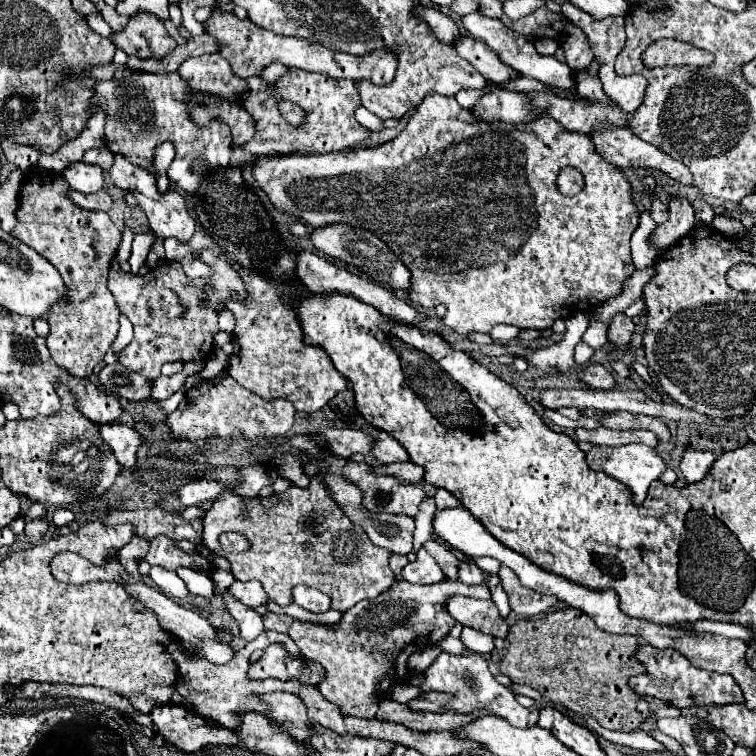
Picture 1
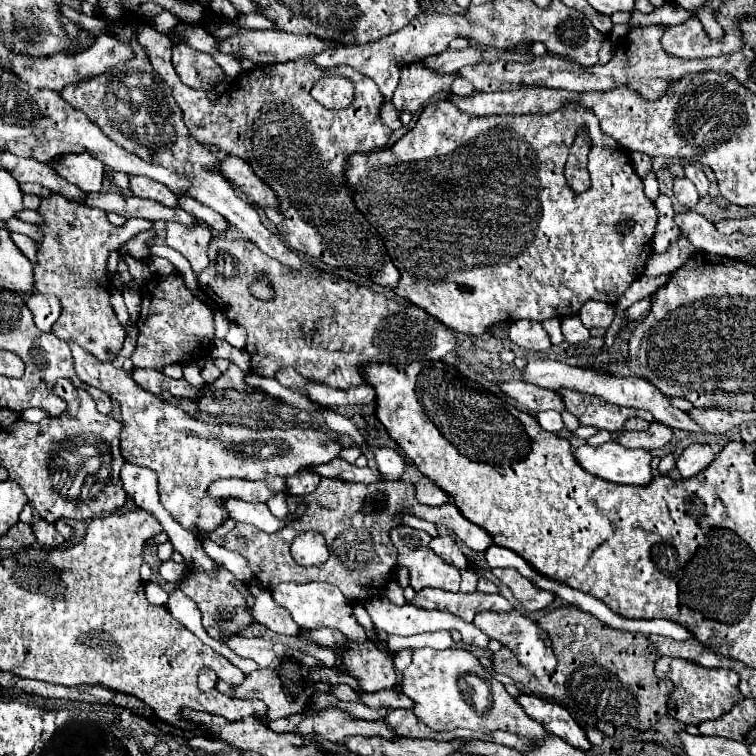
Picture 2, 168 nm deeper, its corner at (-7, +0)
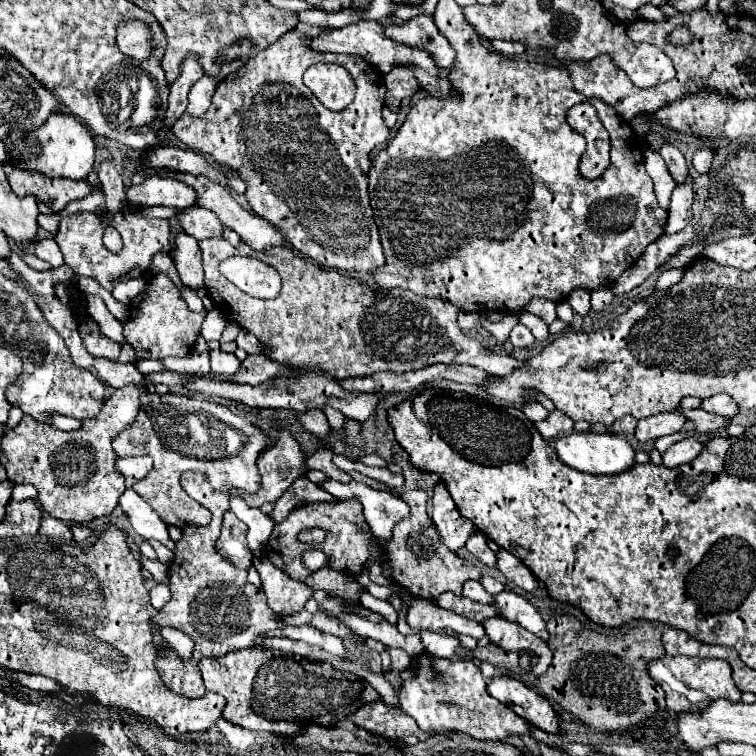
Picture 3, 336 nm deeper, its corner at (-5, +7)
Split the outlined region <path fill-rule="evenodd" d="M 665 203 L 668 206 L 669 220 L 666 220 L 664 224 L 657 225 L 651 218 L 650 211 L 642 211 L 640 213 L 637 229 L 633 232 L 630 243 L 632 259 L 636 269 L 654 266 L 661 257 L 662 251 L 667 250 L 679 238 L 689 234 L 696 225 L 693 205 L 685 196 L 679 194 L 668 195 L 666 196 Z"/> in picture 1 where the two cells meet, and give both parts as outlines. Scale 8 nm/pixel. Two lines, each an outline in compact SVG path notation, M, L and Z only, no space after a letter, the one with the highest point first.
M668 195L665 203L668 206L669 220L658 225L652 234L652 245L662 251L689 234L696 225L693 205L685 196Z
M642 211L630 243L636 269L654 266L661 257L662 250L652 245L652 234L656 228L658 225L651 218L650 211Z

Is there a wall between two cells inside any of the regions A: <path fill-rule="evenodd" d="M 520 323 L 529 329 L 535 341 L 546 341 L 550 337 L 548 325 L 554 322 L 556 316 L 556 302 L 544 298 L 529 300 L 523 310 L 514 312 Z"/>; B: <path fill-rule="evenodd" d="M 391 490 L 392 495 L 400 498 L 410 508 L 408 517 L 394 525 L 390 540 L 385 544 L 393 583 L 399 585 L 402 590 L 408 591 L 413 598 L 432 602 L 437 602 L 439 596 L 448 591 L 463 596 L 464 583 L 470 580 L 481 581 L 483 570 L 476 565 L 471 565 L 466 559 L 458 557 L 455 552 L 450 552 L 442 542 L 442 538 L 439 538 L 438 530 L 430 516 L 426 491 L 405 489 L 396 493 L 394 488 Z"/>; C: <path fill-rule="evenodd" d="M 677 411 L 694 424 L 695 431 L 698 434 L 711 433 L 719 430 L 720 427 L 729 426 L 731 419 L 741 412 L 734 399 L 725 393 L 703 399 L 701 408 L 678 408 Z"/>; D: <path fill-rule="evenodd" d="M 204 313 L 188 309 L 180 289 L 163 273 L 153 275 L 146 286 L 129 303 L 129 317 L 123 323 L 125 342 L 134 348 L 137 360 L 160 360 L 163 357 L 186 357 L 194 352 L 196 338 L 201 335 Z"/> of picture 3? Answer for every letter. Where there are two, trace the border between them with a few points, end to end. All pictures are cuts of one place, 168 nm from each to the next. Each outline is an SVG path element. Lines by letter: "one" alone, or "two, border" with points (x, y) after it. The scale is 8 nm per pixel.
A: two, border (518, 316), (521, 313), (535, 314), (547, 325)
B: one
C: two, border (701, 409), (721, 414), (730, 419)
D: one

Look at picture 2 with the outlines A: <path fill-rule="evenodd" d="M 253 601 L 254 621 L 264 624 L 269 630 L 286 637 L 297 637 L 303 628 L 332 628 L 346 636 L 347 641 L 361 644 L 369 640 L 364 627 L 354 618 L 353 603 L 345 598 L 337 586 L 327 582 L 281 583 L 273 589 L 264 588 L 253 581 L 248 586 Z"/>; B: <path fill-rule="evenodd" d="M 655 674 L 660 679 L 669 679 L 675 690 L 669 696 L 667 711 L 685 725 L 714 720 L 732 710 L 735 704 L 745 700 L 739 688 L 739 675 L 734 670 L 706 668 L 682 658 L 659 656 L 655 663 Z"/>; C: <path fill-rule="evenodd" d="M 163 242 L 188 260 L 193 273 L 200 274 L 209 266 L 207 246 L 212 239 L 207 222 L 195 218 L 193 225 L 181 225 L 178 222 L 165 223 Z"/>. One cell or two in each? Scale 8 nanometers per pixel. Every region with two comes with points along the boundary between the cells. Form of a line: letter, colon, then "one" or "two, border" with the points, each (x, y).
A: two, border (271, 589), (272, 598), (288, 612), (301, 628)
B: one
C: one

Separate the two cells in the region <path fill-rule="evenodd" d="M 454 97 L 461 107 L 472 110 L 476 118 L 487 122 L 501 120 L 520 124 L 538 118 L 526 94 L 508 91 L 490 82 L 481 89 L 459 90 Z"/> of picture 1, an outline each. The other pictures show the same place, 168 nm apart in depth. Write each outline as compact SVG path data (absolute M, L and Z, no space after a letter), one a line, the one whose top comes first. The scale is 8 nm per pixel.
M490 82L487 88L484 98L472 109L476 118L487 122L501 120L513 124L531 122L538 118L526 94L508 91Z
M487 87L481 89L464 88L459 90L454 97L461 107L472 110L477 102L481 101L481 98L484 98L487 90Z

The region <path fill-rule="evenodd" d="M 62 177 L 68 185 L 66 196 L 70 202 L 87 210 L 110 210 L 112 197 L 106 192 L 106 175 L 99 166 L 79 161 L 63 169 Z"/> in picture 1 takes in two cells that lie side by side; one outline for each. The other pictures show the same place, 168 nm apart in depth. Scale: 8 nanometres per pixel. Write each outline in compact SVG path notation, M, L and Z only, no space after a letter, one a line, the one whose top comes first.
M79 161L68 165L66 169L63 169L62 177L68 189L78 193L92 194L106 187L106 183L103 184L103 177L106 180L106 175L103 169L96 164Z
M106 188L99 190L99 192L92 192L92 194L78 193L75 190L68 189L66 193L70 202L76 206L86 208L87 210L98 210L108 212L112 205L112 197L106 192Z

